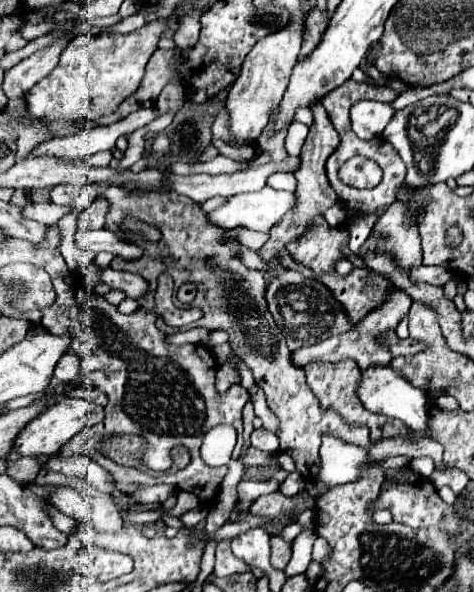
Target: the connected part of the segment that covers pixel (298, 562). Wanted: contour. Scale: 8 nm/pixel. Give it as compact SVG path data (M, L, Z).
M304 529L296 539L294 539L294 553L292 559L288 563L288 567L284 569L284 573L290 575L298 575L298 573L306 573L308 565L310 565L310 555L312 555L312 545L316 541L316 533L314 529Z

